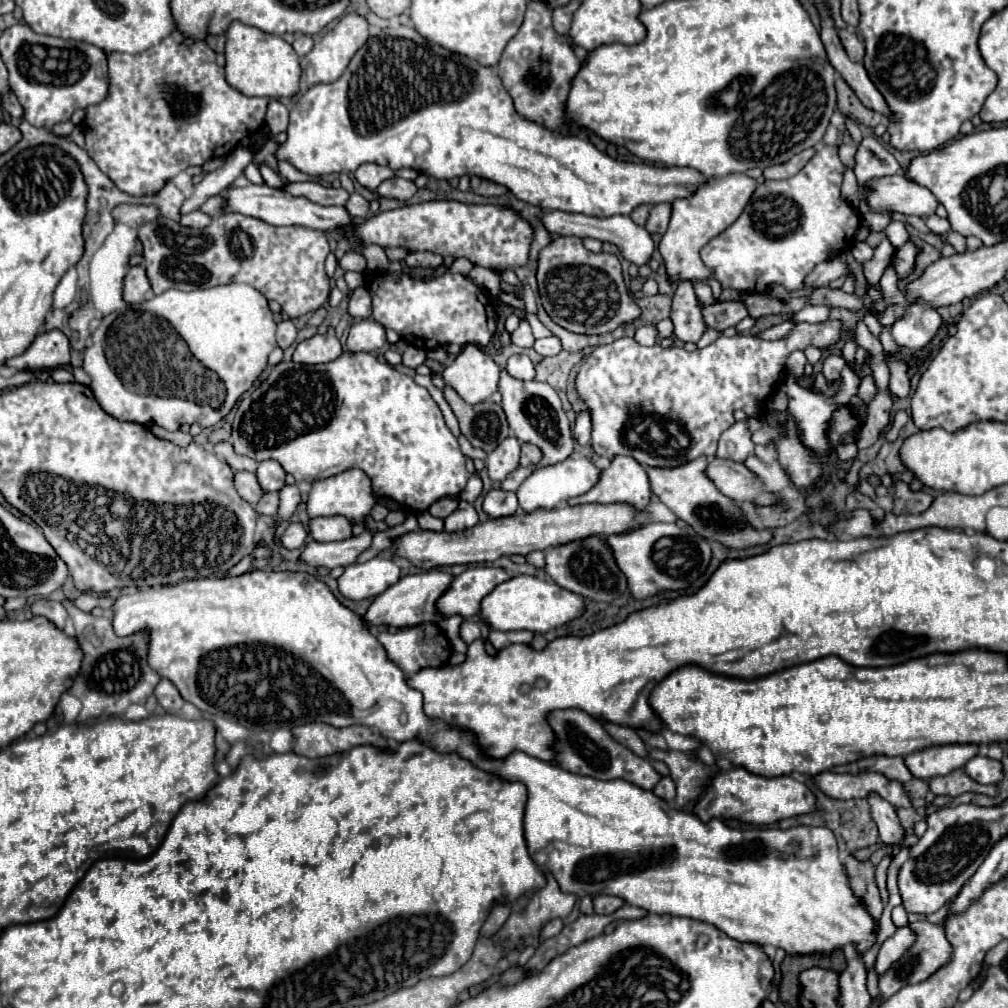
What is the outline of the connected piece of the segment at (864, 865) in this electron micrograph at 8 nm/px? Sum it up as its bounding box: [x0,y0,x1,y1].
[845,854,883,932]

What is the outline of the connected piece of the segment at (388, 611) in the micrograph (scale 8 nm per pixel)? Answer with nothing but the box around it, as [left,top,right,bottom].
[365,570,467,654]

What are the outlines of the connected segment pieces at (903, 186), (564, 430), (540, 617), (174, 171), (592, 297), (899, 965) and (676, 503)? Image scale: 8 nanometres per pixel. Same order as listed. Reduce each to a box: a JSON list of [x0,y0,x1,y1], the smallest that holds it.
[[865,174,939,218],[499,368,573,466],[481,576,587,634],[83,30,271,196],[537,236,641,334],[873,920,951,1004],[647,456,773,550]]

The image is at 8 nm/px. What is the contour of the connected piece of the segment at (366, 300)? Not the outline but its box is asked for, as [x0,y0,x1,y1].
[349,288,371,318]

